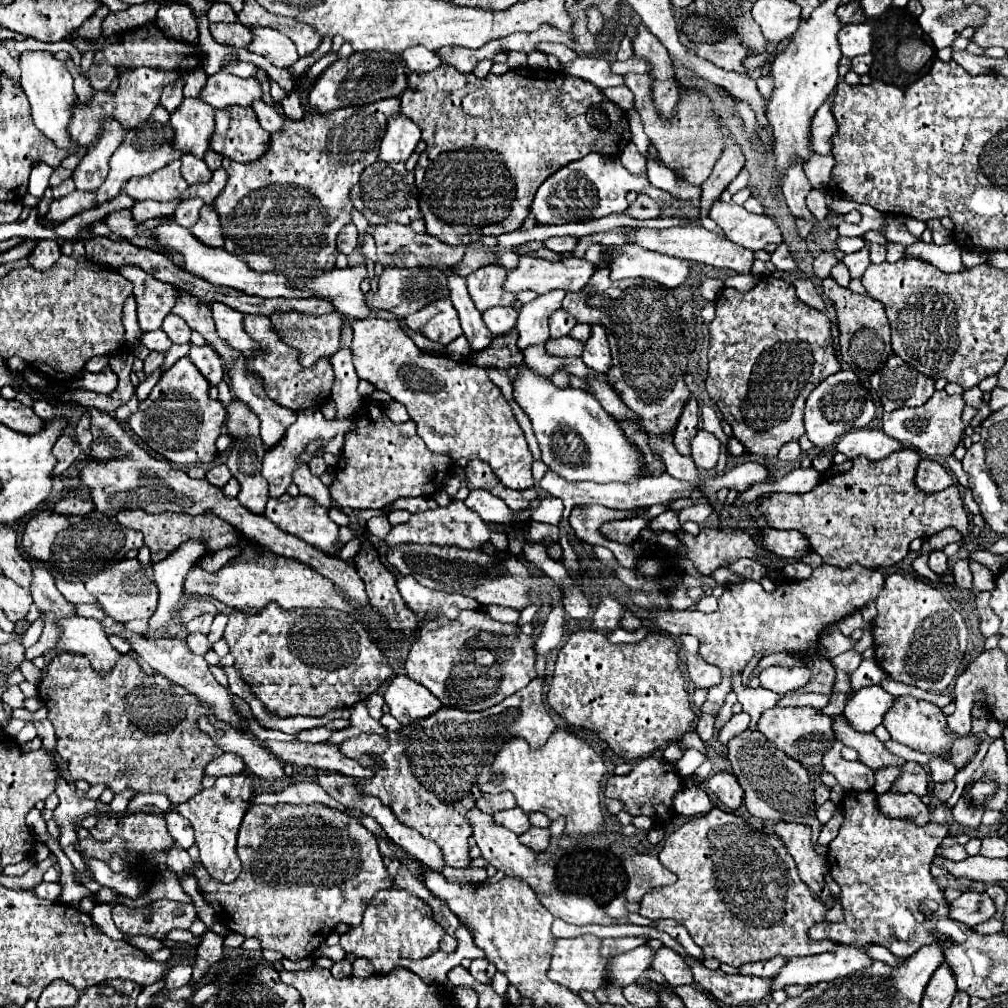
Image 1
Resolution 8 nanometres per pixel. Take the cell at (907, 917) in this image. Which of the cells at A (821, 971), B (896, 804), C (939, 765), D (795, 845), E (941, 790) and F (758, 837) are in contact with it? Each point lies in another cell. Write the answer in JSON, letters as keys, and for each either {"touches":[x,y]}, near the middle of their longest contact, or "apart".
{"A":{"touches":[847,944]},"B":{"touches":[897,818]},"C":"apart","D":{"touches":[827,863]},"E":"apart","F":{"touches":[820,939]}}

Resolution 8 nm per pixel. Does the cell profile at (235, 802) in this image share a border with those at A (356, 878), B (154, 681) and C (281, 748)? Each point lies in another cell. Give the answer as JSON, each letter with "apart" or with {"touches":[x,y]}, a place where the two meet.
{"A":{"touches":[236,852]},"B":{"touches":[189,798]},"C":"apart"}

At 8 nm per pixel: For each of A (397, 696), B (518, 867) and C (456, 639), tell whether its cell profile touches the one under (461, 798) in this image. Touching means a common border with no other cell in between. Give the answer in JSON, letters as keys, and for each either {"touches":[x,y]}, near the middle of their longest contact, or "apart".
{"A":{"touches":[423,717]},"B":{"touches":[468,821]},"C":{"touches":[491,706]}}

